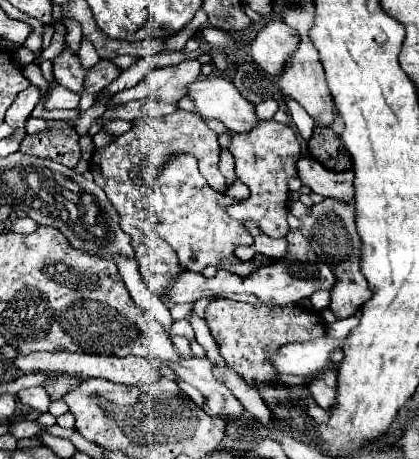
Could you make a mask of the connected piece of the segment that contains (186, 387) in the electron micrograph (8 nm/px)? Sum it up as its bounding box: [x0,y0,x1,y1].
[176,378,204,406]

